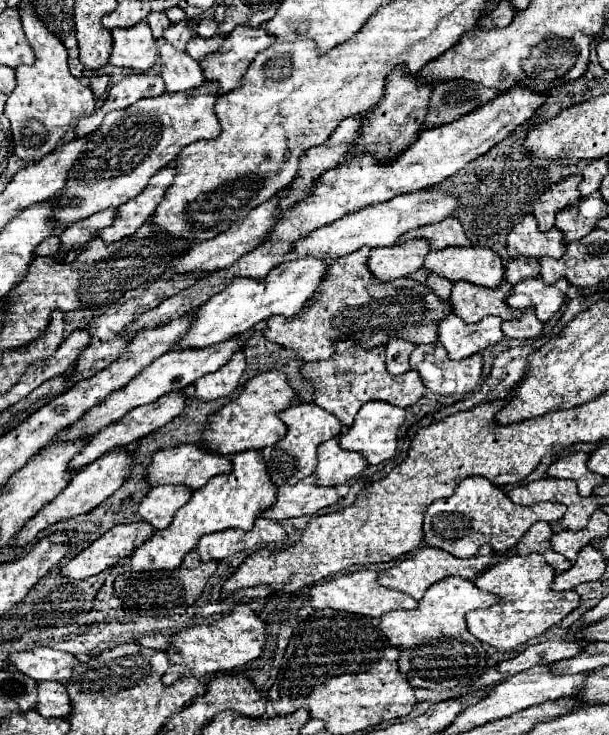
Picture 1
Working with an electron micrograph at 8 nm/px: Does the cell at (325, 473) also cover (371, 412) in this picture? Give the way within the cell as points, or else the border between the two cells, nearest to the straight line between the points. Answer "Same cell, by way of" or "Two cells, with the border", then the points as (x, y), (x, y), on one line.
Two cells, with the border (339, 437), (339, 446), (343, 450), (349, 452), (358, 452), (361, 456), (363, 456), (363, 458), (365, 458), (368, 465)

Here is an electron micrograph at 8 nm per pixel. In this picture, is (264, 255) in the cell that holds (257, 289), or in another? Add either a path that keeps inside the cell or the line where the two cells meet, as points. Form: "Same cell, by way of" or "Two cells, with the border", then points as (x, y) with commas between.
Two cells, with the border (193, 313), (196, 313), (197, 308), (209, 298), (222, 292), (235, 278), (263, 279), (273, 268), (282, 264), (286, 259)

